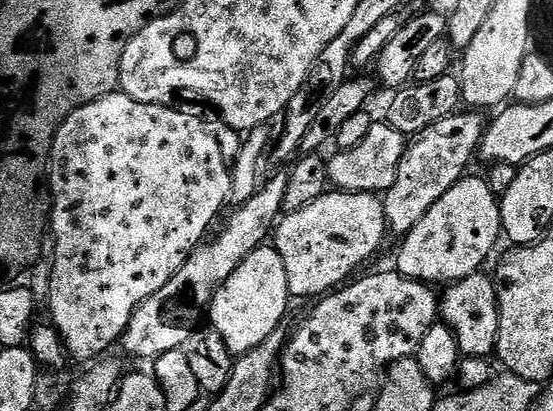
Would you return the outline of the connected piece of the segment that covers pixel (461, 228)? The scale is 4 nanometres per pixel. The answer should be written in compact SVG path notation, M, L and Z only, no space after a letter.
M464 176L455 186L448 188L448 192L428 208L428 216L424 216L424 220L401 239L397 273L427 284L453 284L485 267L482 265L489 260L498 238L500 242L503 237L502 208L485 177L470 177Z

